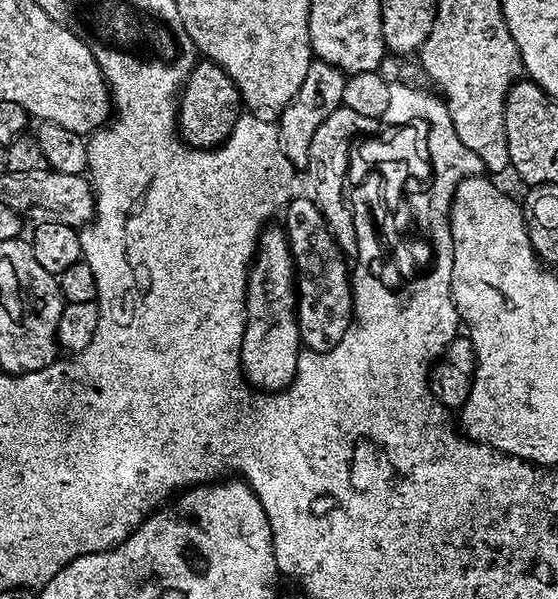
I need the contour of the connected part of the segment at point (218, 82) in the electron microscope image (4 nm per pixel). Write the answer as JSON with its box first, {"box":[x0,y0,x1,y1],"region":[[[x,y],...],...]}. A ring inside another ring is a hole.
{"box":[178,58,241,148],"region":[[[202,58],[190,68],[178,98],[178,134],[193,148],[216,148],[229,137],[241,114],[241,100],[234,81],[218,64]]]}

